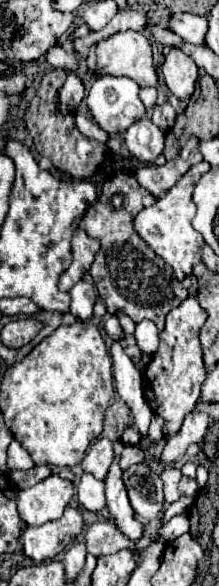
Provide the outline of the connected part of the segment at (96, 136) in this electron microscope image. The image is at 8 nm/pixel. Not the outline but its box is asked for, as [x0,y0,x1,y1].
[75,112,109,144]

